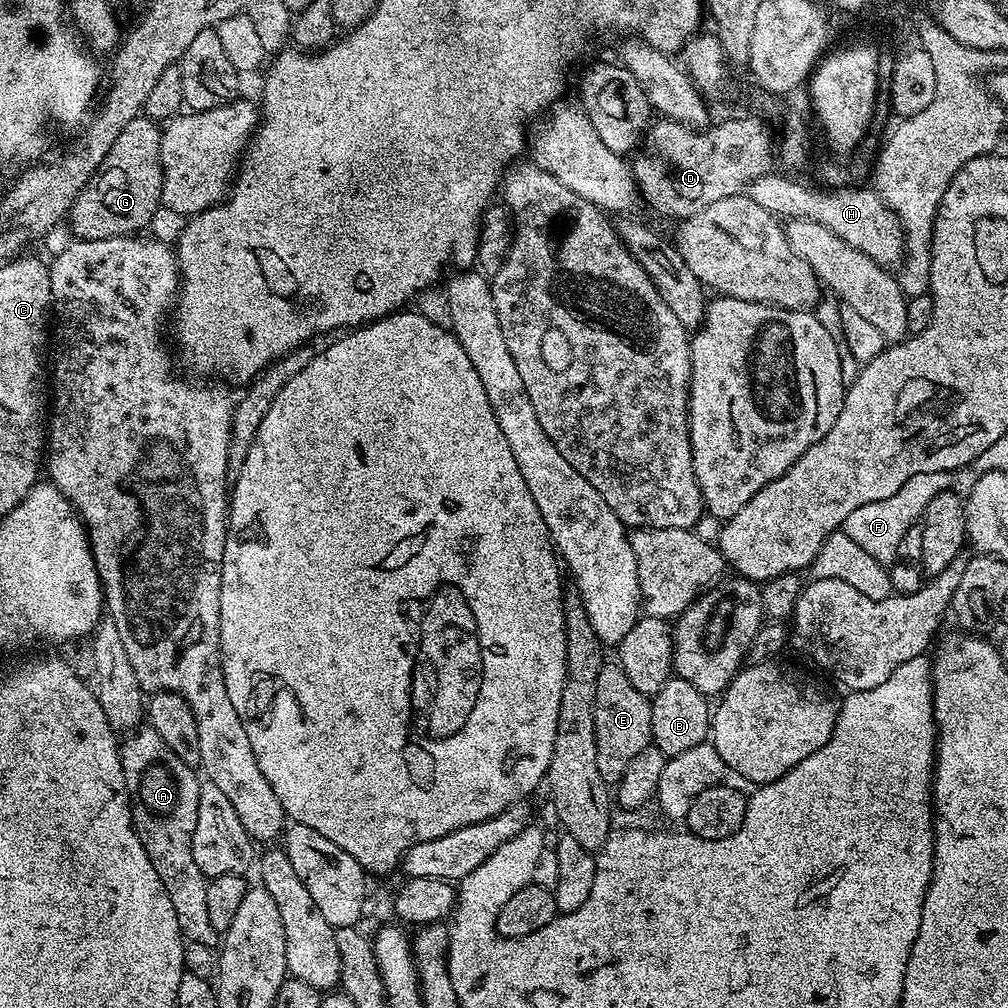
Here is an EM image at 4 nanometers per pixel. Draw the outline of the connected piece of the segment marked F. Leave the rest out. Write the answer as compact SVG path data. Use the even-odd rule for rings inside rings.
M956 472L914 474L914 478L902 482L902 488L896 495L891 495L890 498L879 502L867 503L848 514L841 524L841 531L854 539L862 550L873 555L881 564L891 565L897 559L903 536L923 517L926 506L930 504L930 498L934 498L934 494L953 491L957 487L958 477Z

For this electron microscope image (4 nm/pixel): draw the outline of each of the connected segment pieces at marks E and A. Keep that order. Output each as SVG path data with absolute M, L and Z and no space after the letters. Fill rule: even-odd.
M605 666L600 671L594 698L594 726L598 746L598 770L610 786L619 784L626 766L630 766L630 761L634 759L634 754L639 754L652 744L651 713L651 699L630 684L630 678L619 666Z
M151 726L135 729L125 740L128 741L120 744L120 761L132 805L132 824L136 827L138 838L154 870L158 870L158 878L162 878L166 894L170 894L174 914L178 914L181 937L215 949L218 933L214 926L210 926L210 914L206 914L209 877L198 870L198 862L194 862L192 853L194 826L198 826L201 777L193 765L182 762L182 758L178 758L178 754L162 742Z

